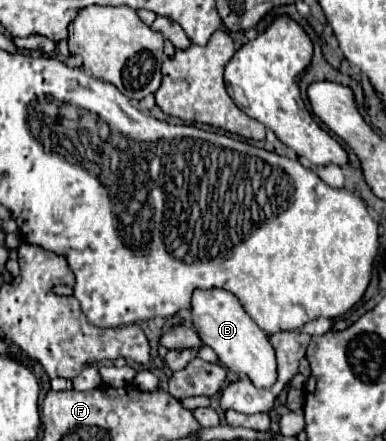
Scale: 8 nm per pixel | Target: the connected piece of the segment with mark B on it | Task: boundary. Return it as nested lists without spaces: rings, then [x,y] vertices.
[[[196,289],[192,295],[192,321],[204,345],[212,347],[220,363],[234,373],[244,373],[256,387],[272,387],[276,381],[276,357],[266,333],[244,311],[238,297],[226,289]]]

